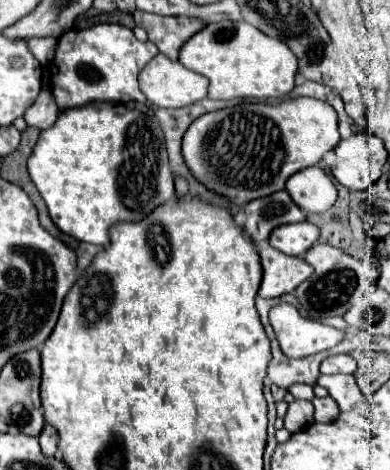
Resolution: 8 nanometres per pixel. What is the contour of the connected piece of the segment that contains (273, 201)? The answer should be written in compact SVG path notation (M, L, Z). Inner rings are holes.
M279 190L275 194L251 200L243 208L243 212L247 218L243 228L255 244L269 238L271 230L281 226L281 224L305 220L305 214L301 212L301 208L297 204L293 204L291 196L285 190Z

